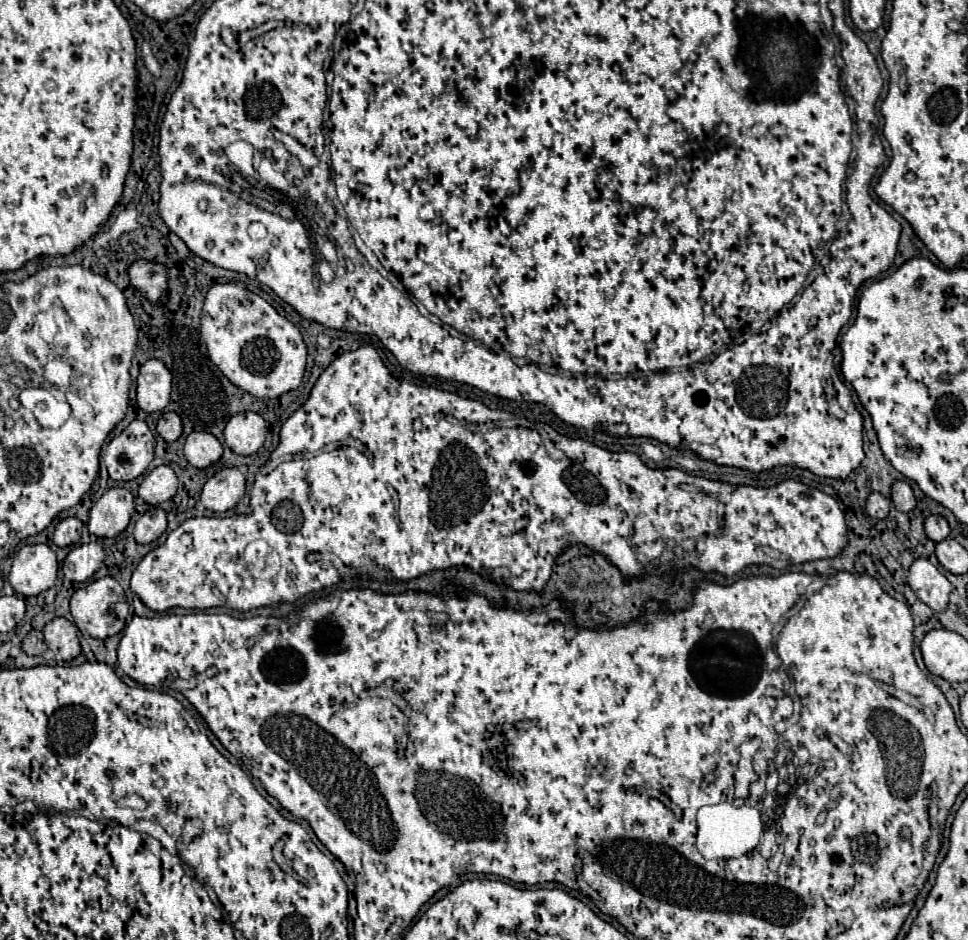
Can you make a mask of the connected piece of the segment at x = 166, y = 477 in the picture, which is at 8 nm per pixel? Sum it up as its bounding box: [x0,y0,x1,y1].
[139,466,177,506]

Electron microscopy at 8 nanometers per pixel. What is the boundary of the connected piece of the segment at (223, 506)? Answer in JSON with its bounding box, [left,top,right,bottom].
[201,468,245,512]

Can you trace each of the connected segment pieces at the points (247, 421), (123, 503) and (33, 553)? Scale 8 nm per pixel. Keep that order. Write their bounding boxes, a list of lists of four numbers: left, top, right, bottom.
[[225,412,265,456],[87,488,133,538],[9,544,57,596]]

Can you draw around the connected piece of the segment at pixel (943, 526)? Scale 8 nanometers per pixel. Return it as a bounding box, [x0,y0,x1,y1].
[925,516,951,542]

